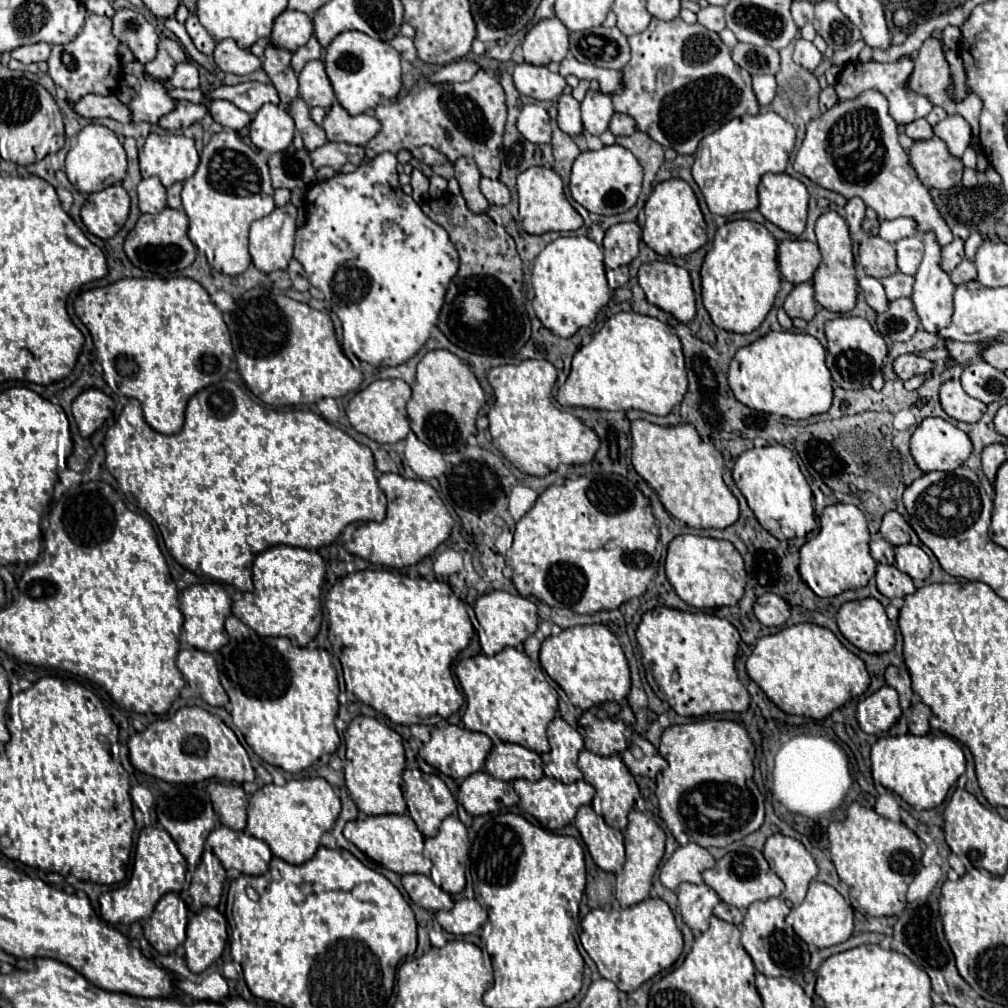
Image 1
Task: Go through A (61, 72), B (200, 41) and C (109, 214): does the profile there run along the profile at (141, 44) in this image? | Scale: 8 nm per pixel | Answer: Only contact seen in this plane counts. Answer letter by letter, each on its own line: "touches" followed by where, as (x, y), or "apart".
A: touches (112, 31)
B: apart
C: apart

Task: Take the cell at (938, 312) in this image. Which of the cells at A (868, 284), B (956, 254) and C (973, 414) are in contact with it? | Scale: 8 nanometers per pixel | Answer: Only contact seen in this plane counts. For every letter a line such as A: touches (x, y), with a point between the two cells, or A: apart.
A: apart
B: touches (939, 263)
C: apart

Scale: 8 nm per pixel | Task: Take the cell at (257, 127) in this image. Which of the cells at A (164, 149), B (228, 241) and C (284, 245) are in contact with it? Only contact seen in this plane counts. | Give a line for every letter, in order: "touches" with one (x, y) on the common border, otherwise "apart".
A: apart
B: touches (256, 148)
C: apart

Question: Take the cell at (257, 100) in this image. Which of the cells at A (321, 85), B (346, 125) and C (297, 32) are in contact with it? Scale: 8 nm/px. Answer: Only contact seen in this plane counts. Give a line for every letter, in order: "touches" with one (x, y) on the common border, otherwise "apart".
A: apart
B: apart
C: apart

